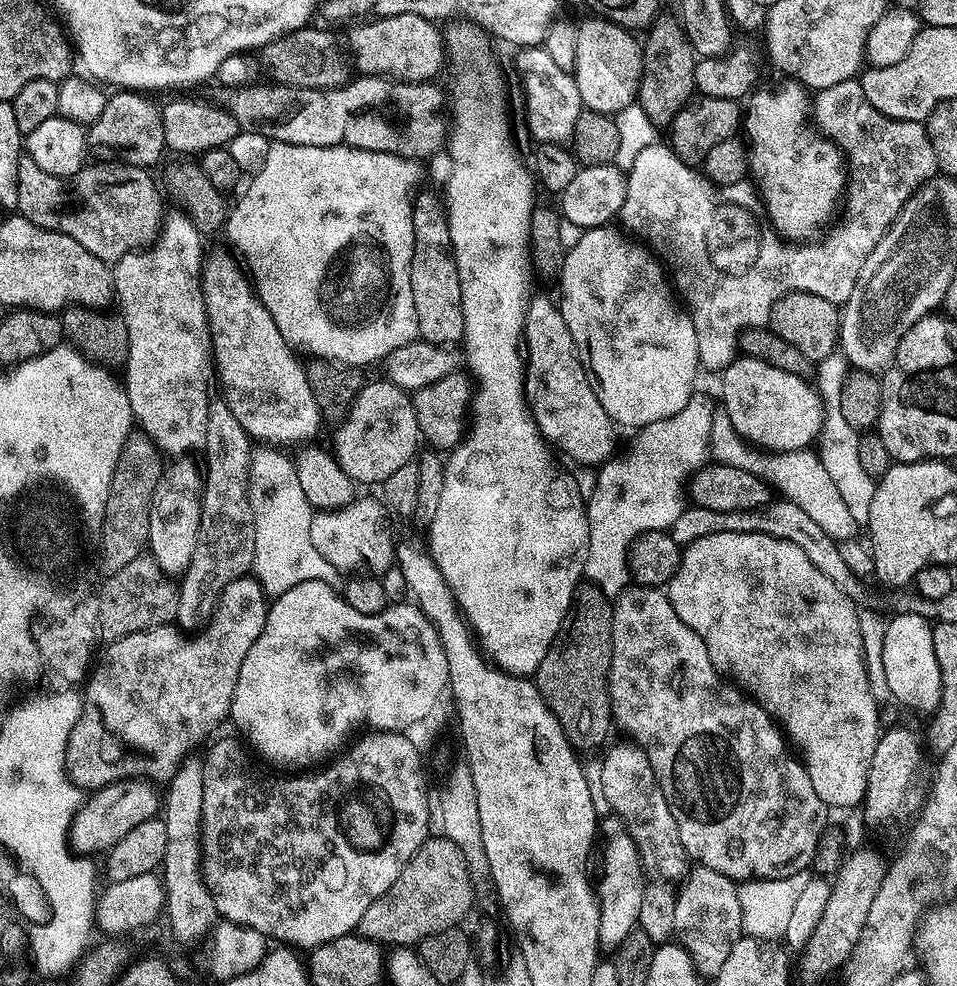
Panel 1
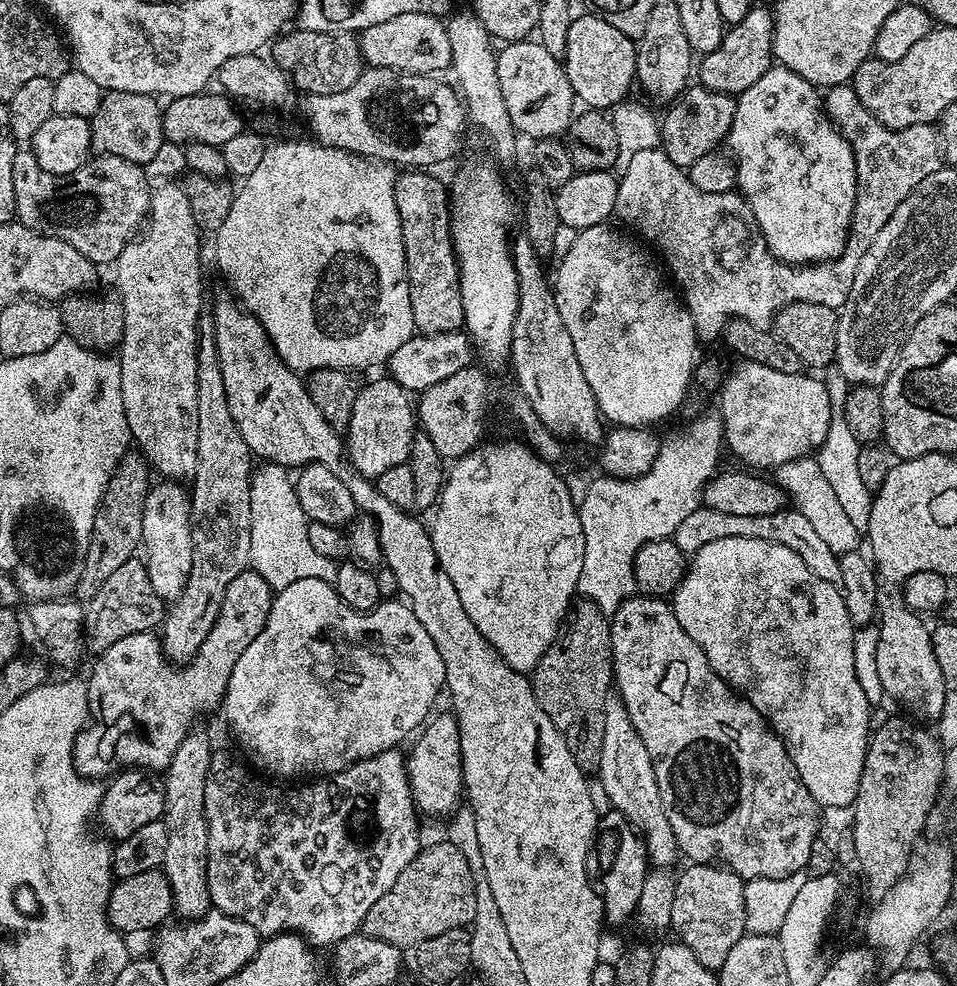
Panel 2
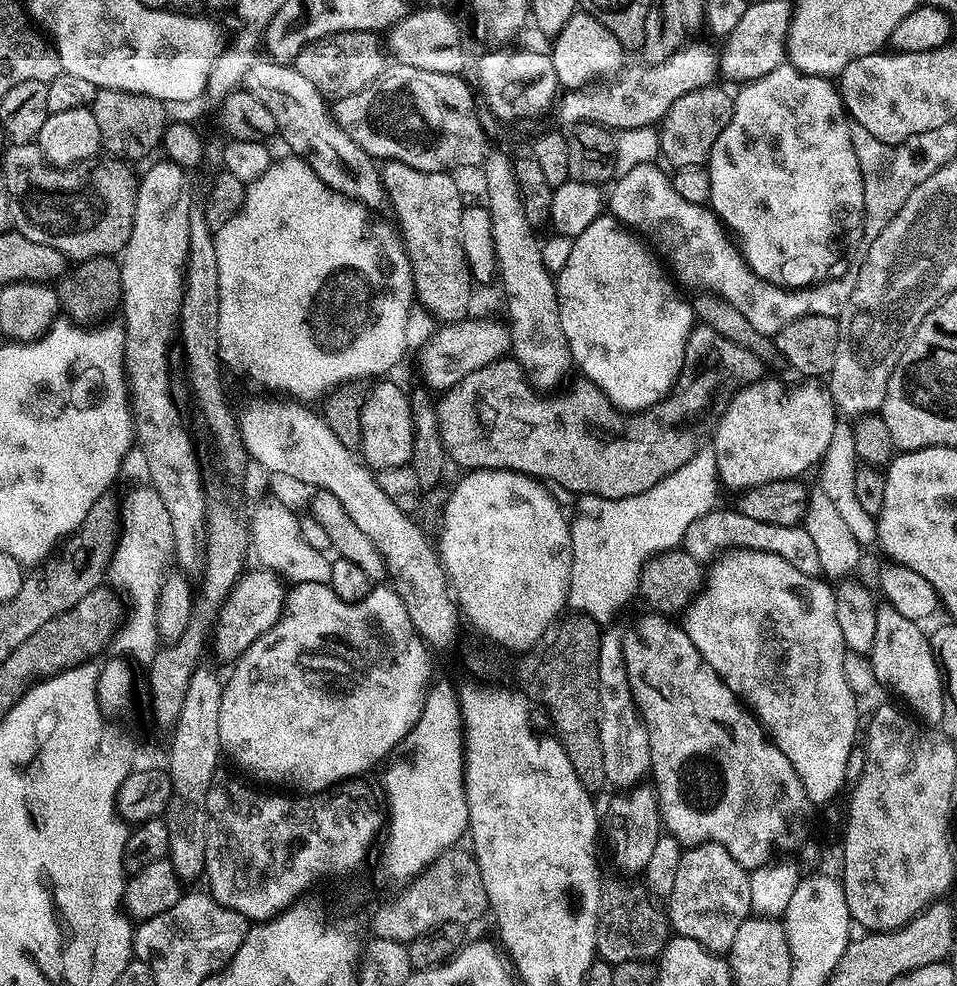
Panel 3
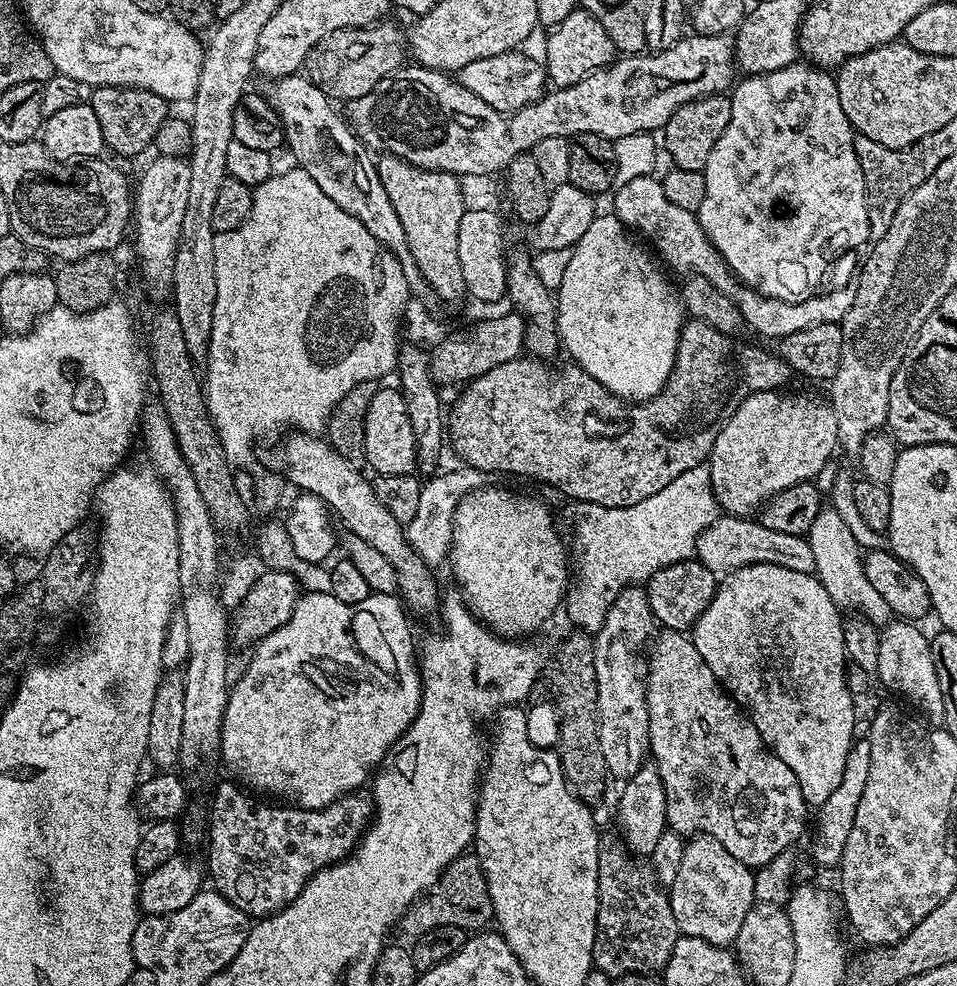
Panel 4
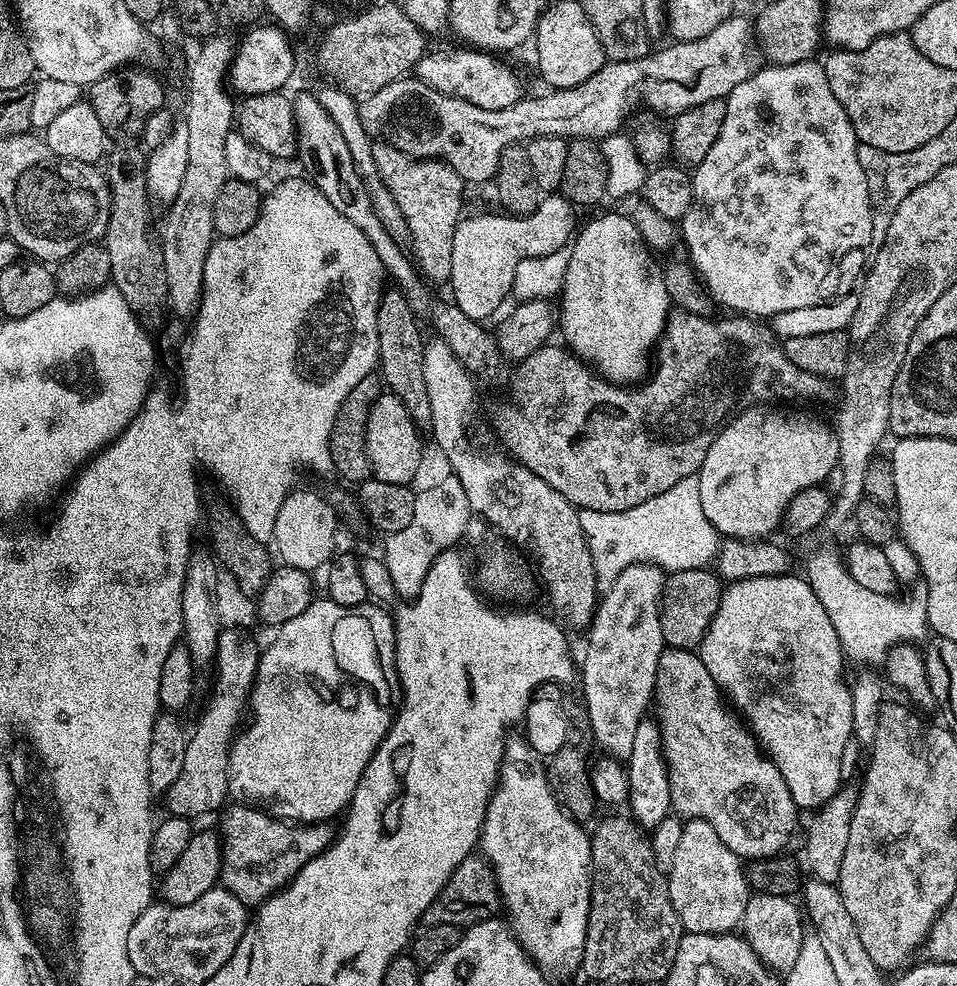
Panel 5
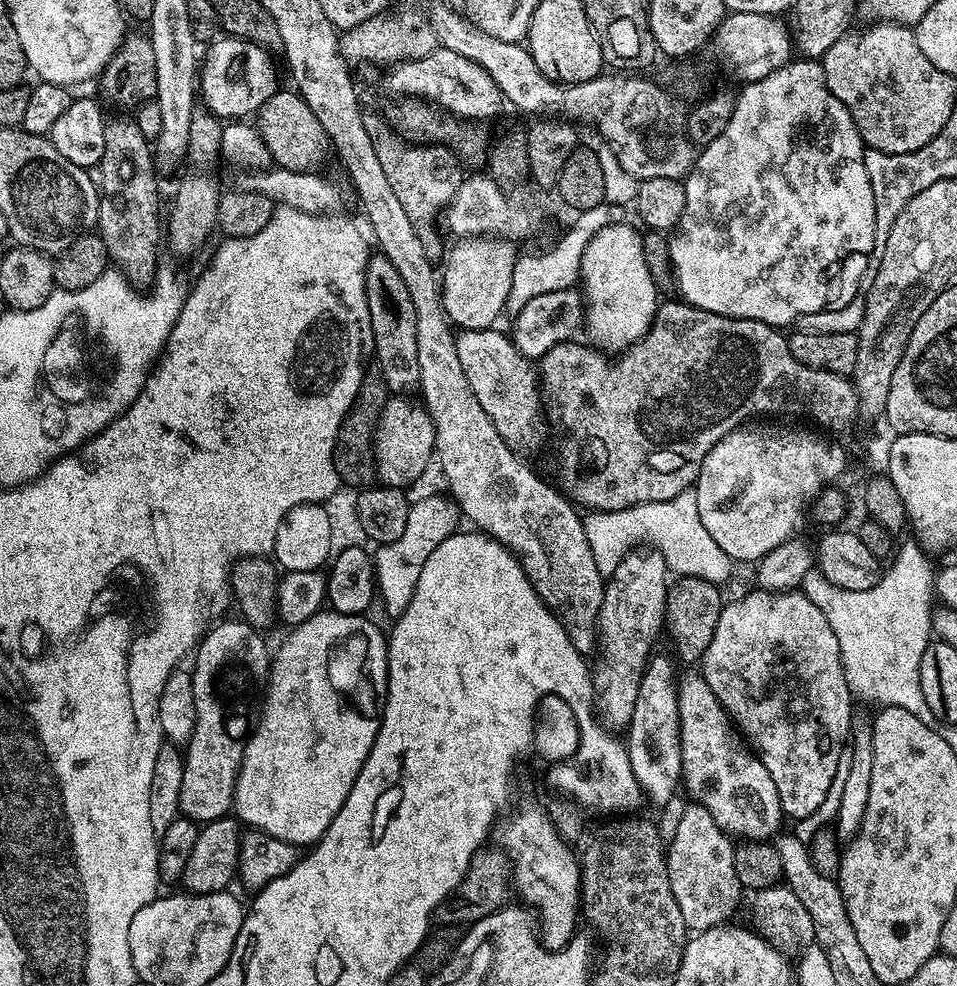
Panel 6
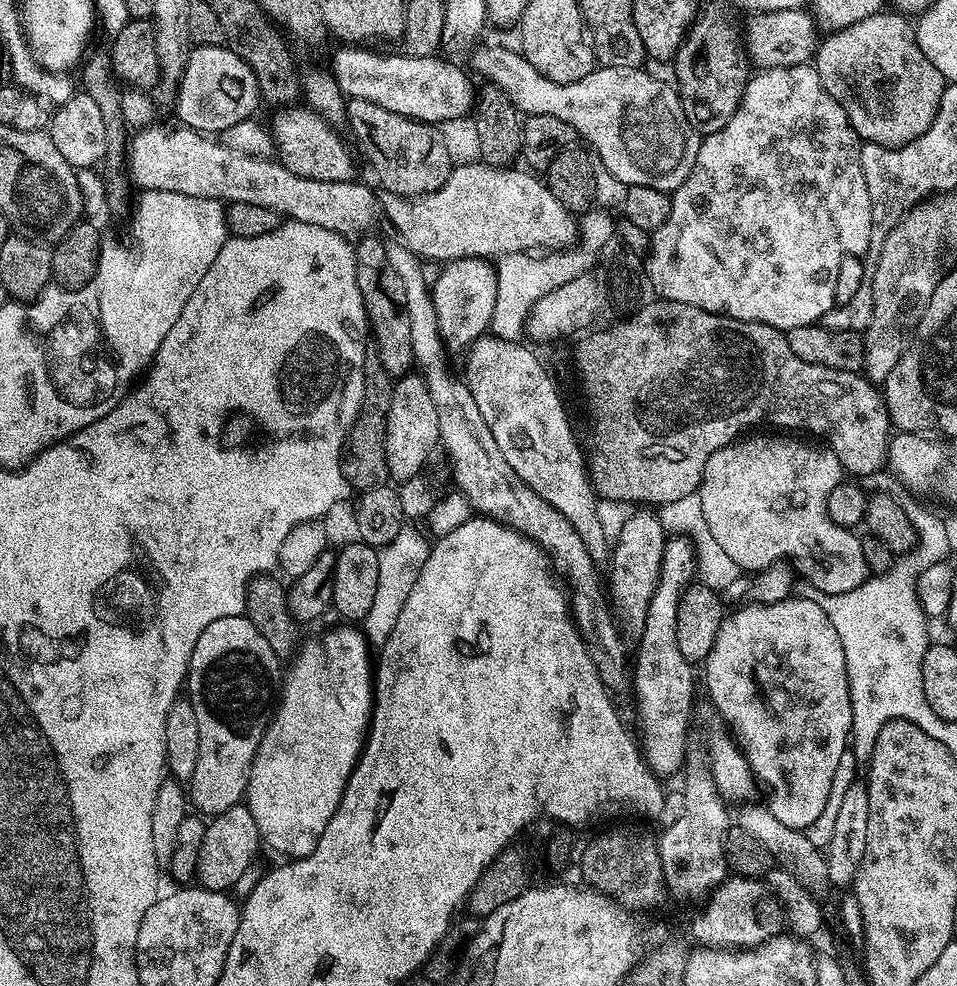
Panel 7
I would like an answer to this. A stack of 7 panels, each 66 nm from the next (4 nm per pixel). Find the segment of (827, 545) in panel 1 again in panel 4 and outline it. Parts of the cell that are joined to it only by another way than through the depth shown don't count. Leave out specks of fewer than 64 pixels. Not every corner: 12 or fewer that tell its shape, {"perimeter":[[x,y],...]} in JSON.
{"perimeter":[[719,515],[695,557],[715,574],[780,563],[813,573],[807,537],[757,519]]}

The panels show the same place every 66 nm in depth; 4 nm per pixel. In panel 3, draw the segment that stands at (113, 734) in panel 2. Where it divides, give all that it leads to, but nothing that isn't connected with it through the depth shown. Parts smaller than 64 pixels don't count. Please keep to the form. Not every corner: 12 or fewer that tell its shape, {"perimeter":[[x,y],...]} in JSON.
{"perimeter":[[245,571],[214,621],[220,660],[235,662],[284,613],[285,585]]}

